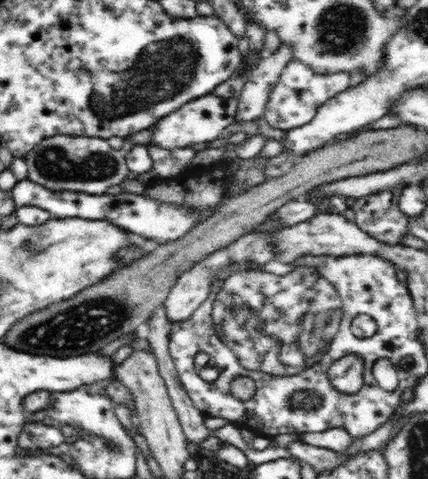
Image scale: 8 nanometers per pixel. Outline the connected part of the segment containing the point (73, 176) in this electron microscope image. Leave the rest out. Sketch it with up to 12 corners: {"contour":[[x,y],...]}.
{"contour":[[54,134],[24,156],[52,192],[104,194],[124,182],[125,152]]}

